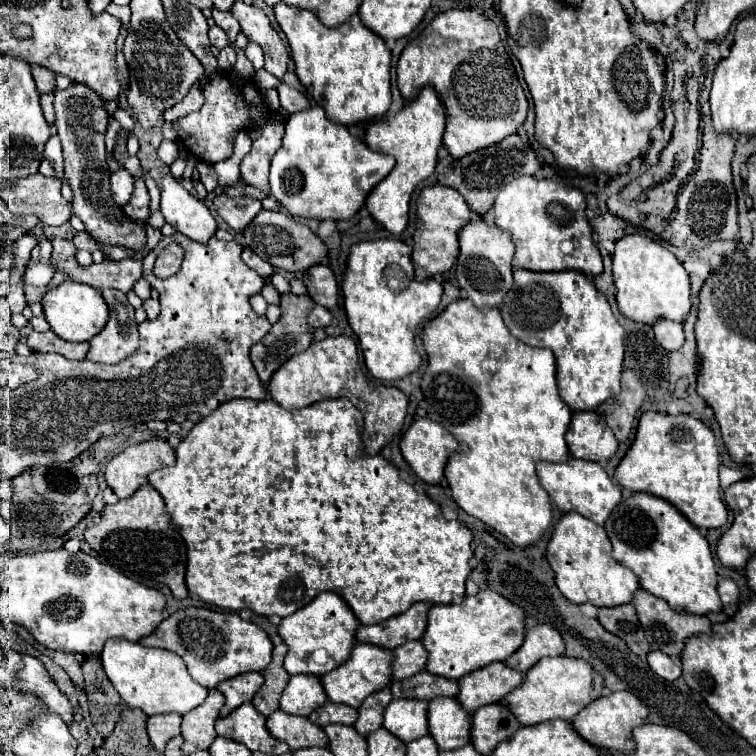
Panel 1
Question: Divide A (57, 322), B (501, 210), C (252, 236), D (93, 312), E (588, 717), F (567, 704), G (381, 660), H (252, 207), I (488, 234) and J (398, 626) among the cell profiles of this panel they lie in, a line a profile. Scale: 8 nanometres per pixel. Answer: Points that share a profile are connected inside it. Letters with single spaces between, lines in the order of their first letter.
A D
B
C
E
F
G
H
I
J

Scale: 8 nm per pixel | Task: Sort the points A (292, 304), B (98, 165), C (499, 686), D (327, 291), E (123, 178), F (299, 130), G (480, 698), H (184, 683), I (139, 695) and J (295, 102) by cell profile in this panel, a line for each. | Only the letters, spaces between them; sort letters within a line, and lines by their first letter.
A
B
C G
D
E
F
H I
J

